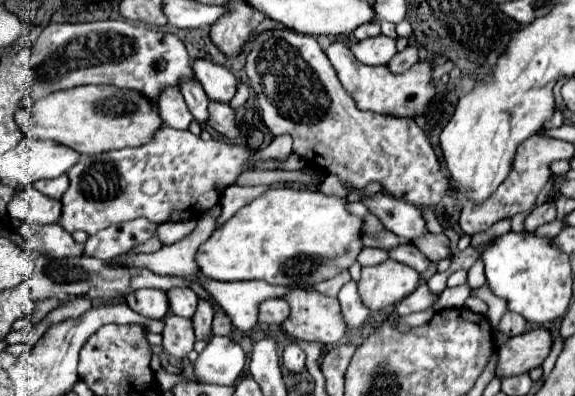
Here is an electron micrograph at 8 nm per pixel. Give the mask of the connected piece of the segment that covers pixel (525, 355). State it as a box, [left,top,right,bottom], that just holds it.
[495,328,551,380]

